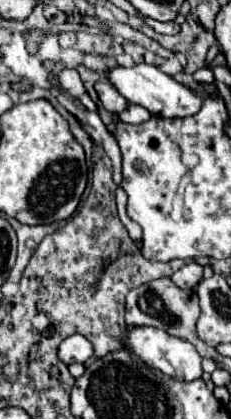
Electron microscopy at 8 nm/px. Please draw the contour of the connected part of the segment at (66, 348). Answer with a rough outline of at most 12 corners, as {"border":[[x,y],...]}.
{"border":[[81,334],[67,336],[59,344],[65,364],[87,362],[93,354],[91,342]]}

